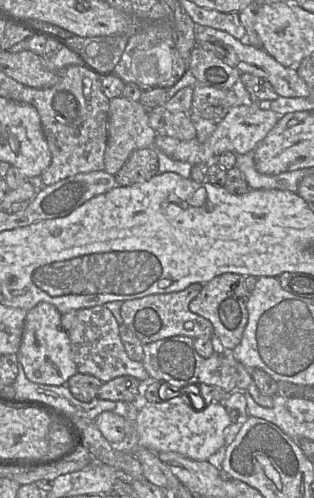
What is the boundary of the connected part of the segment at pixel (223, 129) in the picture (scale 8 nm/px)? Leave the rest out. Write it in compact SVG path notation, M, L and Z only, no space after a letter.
M259 103L241 104L232 107L227 115L217 124L214 133L203 143L196 138L190 141L157 135L154 148L164 152L169 158L176 161L187 162L191 165L205 165L216 162L216 158L224 152L236 155L253 154L257 145L273 129L282 115L271 110L261 110Z

